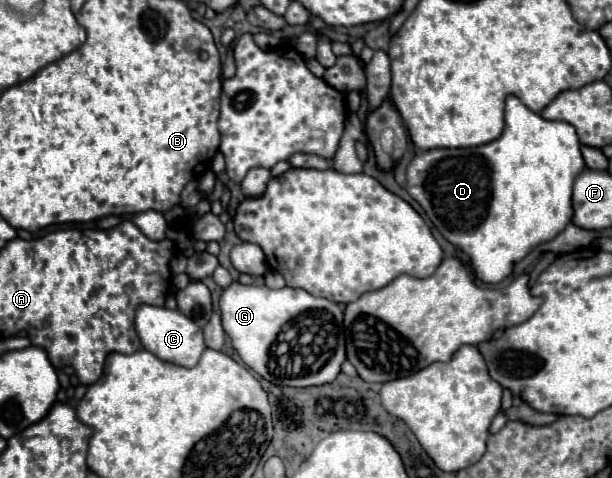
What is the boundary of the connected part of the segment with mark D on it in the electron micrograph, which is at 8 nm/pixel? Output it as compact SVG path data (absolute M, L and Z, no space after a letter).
M508 96L506 98L506 110L504 110L504 118L506 118L506 126L504 126L504 132L500 138L488 142L488 144L482 144L482 146L476 146L476 148L438 148L438 150L424 150L424 152L418 152L412 162L408 164L406 168L406 190L408 194L420 204L420 208L424 210L426 218L434 224L434 228L454 246L458 246L472 262L474 266L474 272L476 272L476 278L486 282L486 284L500 284L504 278L508 278L514 270L514 264L518 264L528 252L532 252L536 246L544 244L544 242L550 242L554 240L564 228L566 224L572 220L572 204L570 204L570 198L572 198L572 184L576 180L576 176L584 170L584 160L582 160L582 154L580 154L580 142L578 142L578 136L576 136L576 130L574 126L570 126L568 122L550 122L550 120L544 120L540 114L528 110L516 96Z

